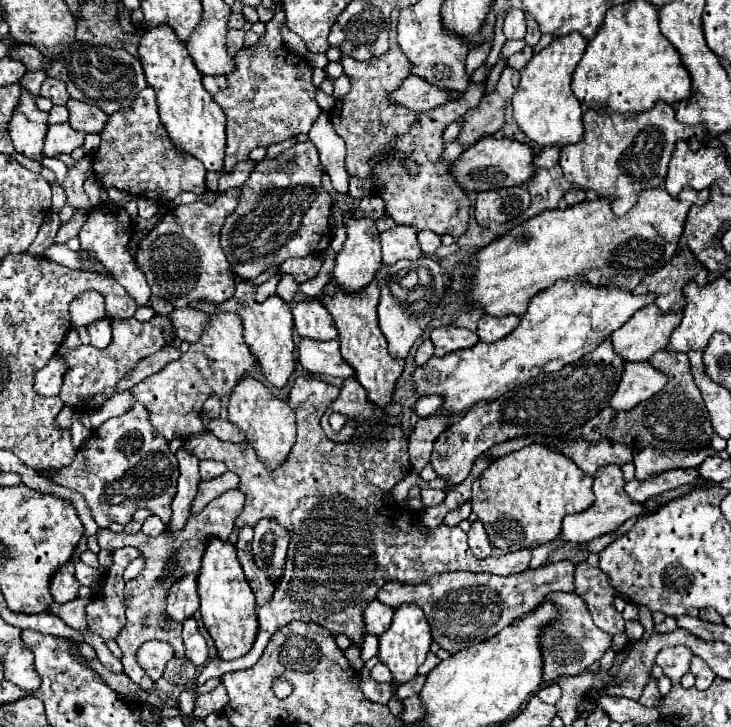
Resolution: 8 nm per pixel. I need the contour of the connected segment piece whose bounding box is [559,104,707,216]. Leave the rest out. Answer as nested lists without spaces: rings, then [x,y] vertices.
[[[655,104],[651,112],[643,114],[613,114],[613,112],[603,112],[603,110],[587,110],[583,114],[583,124],[585,124],[585,134],[577,144],[567,144],[567,148],[561,148],[561,168],[575,186],[583,190],[595,190],[599,196],[611,198],[611,208],[615,216],[623,216],[629,212],[629,208],[637,202],[637,194],[645,188],[657,188],[665,182],[667,174],[667,164],[671,160],[671,154],[675,150],[675,144],[679,140],[687,140],[693,150],[699,150],[703,142],[707,140],[707,128],[701,126],[687,126],[679,124],[675,120],[675,108],[669,104]]]

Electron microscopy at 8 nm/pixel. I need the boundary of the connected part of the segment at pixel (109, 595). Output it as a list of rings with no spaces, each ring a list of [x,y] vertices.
[[[131,546],[115,550],[111,554],[113,566],[103,576],[103,588],[99,588],[93,602],[87,604],[87,624],[103,640],[115,640],[126,624],[123,573],[127,564],[137,556],[139,550]]]

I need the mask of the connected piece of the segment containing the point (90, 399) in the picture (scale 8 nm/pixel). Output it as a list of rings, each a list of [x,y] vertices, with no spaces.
[[[155,314],[151,322],[139,322],[135,318],[129,318],[129,320],[113,320],[111,326],[113,326],[113,342],[105,350],[95,350],[93,346],[79,346],[75,350],[67,346],[59,346],[57,356],[61,356],[67,364],[67,372],[63,374],[63,386],[59,392],[63,404],[75,406],[81,412],[99,408],[105,400],[109,400],[115,394],[117,382],[129,370],[133,370],[141,358],[151,356],[165,346],[163,330],[169,330],[173,334],[173,326],[169,324],[169,318],[161,314]]]

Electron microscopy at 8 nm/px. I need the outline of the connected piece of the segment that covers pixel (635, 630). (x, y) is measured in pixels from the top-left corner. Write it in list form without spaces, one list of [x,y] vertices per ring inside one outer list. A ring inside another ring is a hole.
[[[637,620],[625,622],[625,633],[630,640],[640,640],[644,634],[644,628]]]

